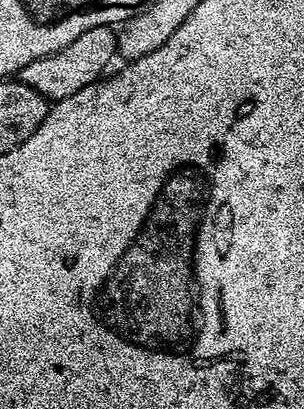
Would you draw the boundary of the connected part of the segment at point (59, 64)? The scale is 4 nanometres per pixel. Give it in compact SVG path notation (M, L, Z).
M112 27L86 29L86 33L82 33L82 37L74 37L70 45L46 57L38 57L30 61L30 65L19 71L18 78L21 83L30 85L30 89L38 89L38 93L45 95L49 101L65 99L70 97L70 93L78 93L78 89L86 89L86 85L97 82L109 70L107 67L117 55L118 35Z

